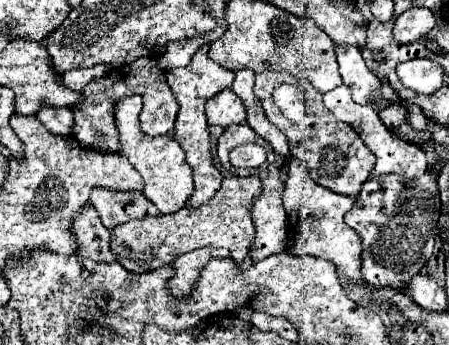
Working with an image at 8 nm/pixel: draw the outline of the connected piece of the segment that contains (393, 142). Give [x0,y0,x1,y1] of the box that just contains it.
[324,85,428,183]

